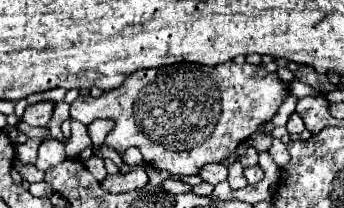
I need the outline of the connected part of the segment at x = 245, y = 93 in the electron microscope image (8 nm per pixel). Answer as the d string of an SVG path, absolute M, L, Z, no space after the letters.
M226 61L222 65L200 65L200 63L176 63L160 69L146 69L132 73L118 89L110 89L100 97L80 95L70 105L70 117L88 125L92 119L114 119L116 127L104 139L106 147L116 149L124 155L128 147L138 147L144 161L152 167L176 173L176 175L198 175L206 163L222 163L228 159L238 143L246 141L262 123L268 123L278 107L288 97L286 83L276 73L268 73L262 65L236 65Z

